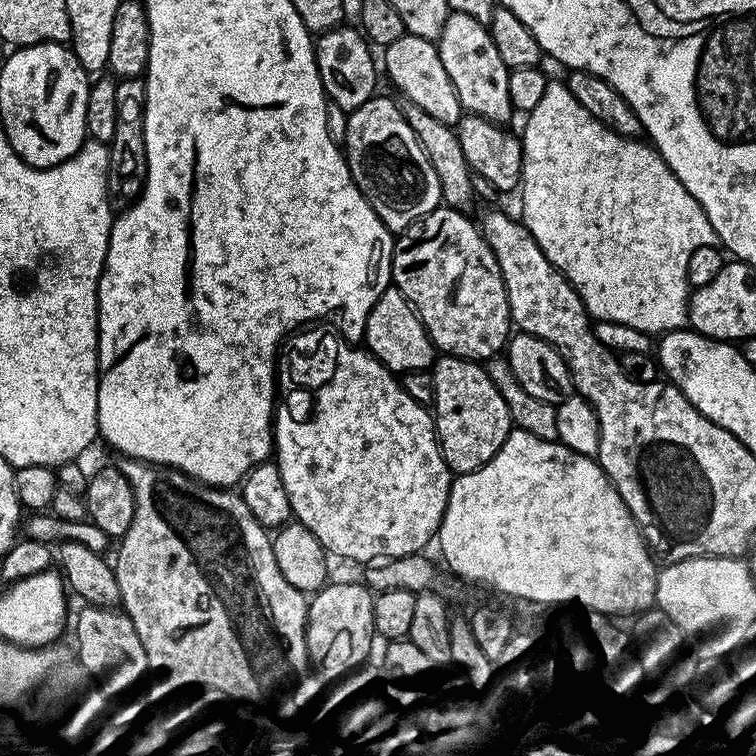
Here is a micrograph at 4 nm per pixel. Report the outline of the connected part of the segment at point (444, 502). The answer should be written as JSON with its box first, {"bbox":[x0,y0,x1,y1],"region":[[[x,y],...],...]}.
{"bbox":[274,343,454,562],"region":[[[340,343],[338,346],[338,354],[334,354],[332,358],[332,374],[322,382],[322,386],[318,386],[311,393],[312,401],[304,408],[304,413],[300,416],[300,400],[293,398],[290,402],[290,406],[281,406],[277,403],[274,409],[274,462],[280,467],[280,473],[282,474],[282,486],[286,486],[286,494],[290,498],[290,506],[292,507],[292,515],[299,523],[306,526],[306,530],[310,530],[310,534],[314,534],[314,538],[318,538],[318,542],[322,542],[325,553],[331,554],[333,557],[341,556],[344,560],[368,560],[364,562],[376,562],[381,558],[391,558],[393,556],[414,556],[425,551],[424,547],[428,543],[433,543],[434,537],[440,531],[440,523],[444,517],[444,511],[448,505],[448,491],[452,488],[452,482],[454,479],[453,473],[449,472],[446,462],[442,458],[440,453],[440,444],[436,441],[436,422],[433,413],[429,409],[418,406],[418,402],[414,402],[414,398],[410,398],[410,394],[406,394],[406,390],[400,385],[399,379],[393,373],[389,372],[388,367],[385,364],[380,363],[371,352],[365,350],[360,346],[349,346],[347,343]]]}

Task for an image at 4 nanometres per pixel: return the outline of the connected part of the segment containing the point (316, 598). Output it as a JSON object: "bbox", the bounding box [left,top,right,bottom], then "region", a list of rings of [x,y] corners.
{"bbox":[306,582,376,682],"region":[[[329,582],[311,597],[308,606],[306,646],[313,669],[325,681],[336,682],[355,672],[371,654],[376,630],[372,597],[373,593],[360,582],[357,584]]]}

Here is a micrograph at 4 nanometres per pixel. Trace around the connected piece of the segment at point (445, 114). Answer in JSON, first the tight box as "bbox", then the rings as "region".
{"bbox":[382,34,462,126],"region":[[[405,34],[398,38],[398,42],[390,42],[390,46],[383,49],[382,56],[383,71],[384,68],[388,71],[393,86],[405,96],[403,99],[407,103],[422,106],[422,110],[438,118],[438,122],[453,126],[459,124],[462,115],[460,99],[450,82],[450,74],[446,74],[446,66],[442,66],[440,49],[433,41]]]}

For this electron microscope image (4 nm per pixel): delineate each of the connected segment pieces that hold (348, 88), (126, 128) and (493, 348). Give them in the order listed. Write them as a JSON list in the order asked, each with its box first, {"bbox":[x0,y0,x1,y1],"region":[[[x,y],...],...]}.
[{"bbox":[314,26,378,110],"region":[[[341,26],[332,28],[329,32],[319,33],[318,39],[314,44],[316,50],[316,65],[320,71],[320,81],[324,84],[324,95],[331,103],[337,104],[345,110],[362,106],[362,102],[371,100],[378,92],[378,88],[376,88],[376,68],[378,72],[378,64],[377,61],[376,64],[372,61],[373,49],[370,47],[369,41],[359,27],[348,27]]]},{"bbox":[108,80,148,214],"region":[[[120,80],[116,85],[116,99],[118,105],[118,119],[114,126],[114,138],[108,143],[108,204],[113,213],[119,214],[125,208],[136,203],[140,193],[144,190],[144,183],[148,177],[148,159],[146,158],[146,122],[144,121],[145,81]]]},{"bbox":[392,206,510,362],"region":[[[441,206],[399,233],[392,245],[392,284],[412,303],[433,345],[441,353],[487,362],[503,353],[510,339],[506,286],[498,262],[479,227],[464,216],[467,215],[463,211]]]}]

